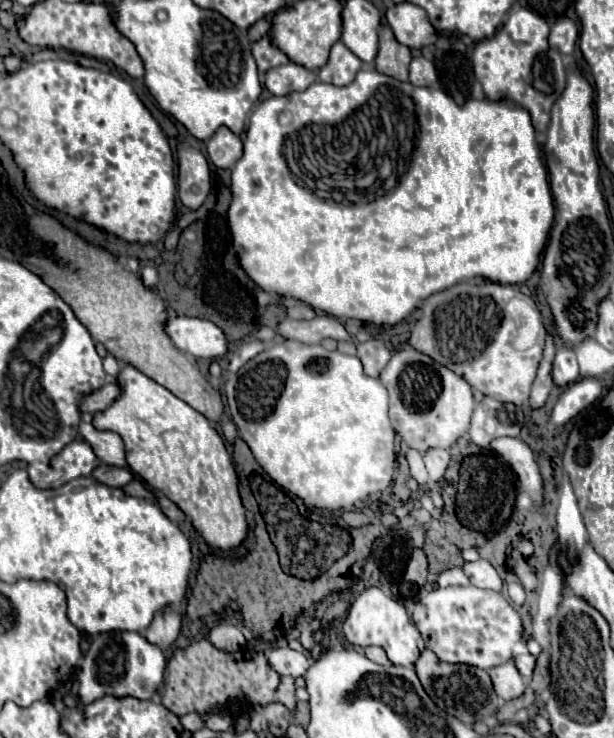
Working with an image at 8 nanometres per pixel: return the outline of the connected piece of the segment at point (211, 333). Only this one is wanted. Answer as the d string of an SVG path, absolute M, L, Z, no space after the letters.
M173 316L169 318L167 332L177 348L195 358L217 360L223 358L229 350L229 340L225 332L209 320Z

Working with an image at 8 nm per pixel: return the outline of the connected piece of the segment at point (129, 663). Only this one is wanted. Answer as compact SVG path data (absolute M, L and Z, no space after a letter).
M103 632L97 634L77 670L79 698L89 704L105 694L113 696L135 696L149 700L157 694L157 684L161 684L165 672L165 656L157 644L151 644L139 632Z

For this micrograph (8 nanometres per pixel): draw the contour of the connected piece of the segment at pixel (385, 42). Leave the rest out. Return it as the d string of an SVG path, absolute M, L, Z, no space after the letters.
M389 26L379 28L379 54L375 60L377 72L385 72L387 76L393 76L395 80L407 80L409 78L409 64L411 64L411 52L407 46L399 44L393 36L393 30Z

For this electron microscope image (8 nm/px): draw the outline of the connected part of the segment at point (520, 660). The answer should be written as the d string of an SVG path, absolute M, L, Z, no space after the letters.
M529 652L515 658L515 666L517 666L517 670L521 672L521 676L523 676L525 682L531 680L531 674L533 674L533 668L535 668L535 660L537 660L537 658L535 658L533 654L529 654Z

